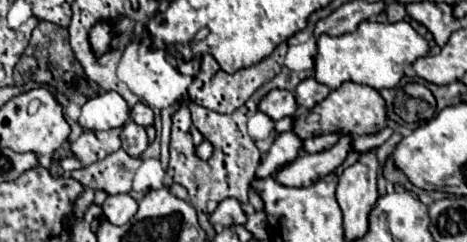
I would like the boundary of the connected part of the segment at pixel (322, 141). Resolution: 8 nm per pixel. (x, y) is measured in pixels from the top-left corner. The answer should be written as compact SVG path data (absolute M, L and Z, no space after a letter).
M328 133L328 135L318 135L318 137L310 137L304 141L304 151L306 153L320 153L326 151L330 147L334 147L338 143L340 135L338 133Z

